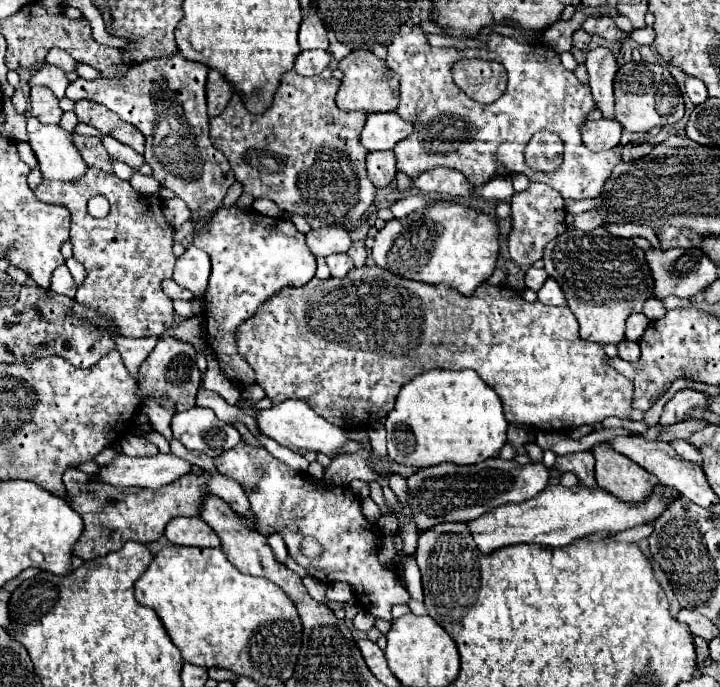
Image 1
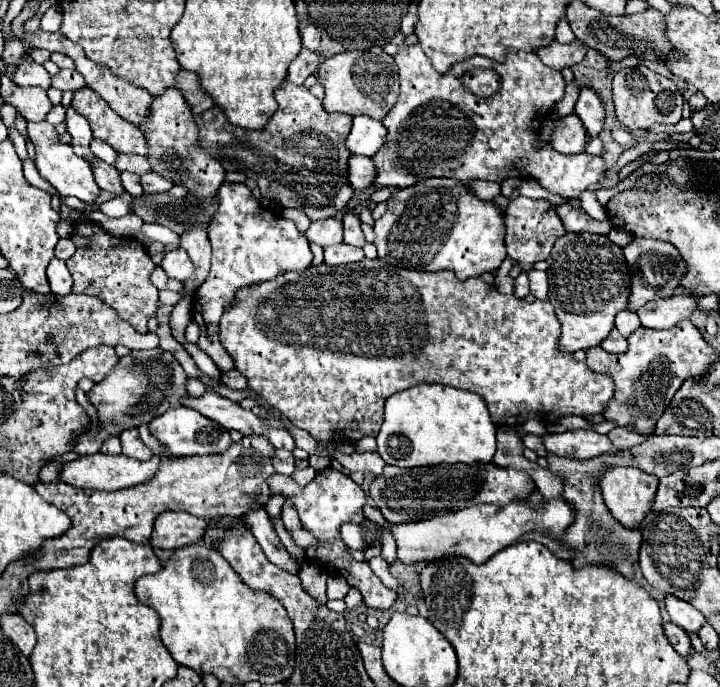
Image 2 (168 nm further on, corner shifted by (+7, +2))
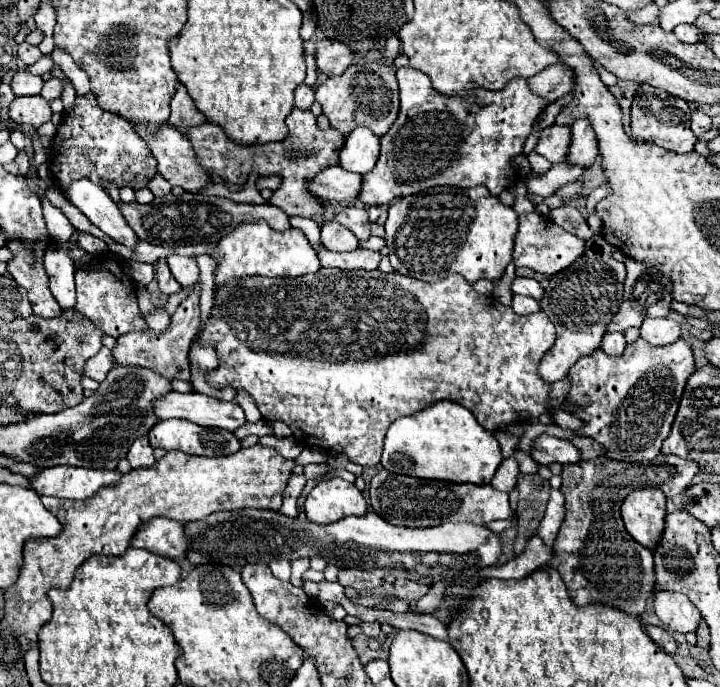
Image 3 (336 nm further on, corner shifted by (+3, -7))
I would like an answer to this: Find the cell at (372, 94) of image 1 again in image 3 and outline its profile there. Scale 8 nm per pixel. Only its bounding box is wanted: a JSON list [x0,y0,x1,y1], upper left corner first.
[315,53,409,138]

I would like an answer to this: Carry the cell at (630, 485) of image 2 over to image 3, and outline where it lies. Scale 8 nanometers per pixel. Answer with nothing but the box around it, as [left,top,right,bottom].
[621,488,665,550]

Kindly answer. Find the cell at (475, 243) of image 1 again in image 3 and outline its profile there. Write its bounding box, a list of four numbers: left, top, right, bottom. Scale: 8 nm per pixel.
[385,186,517,284]

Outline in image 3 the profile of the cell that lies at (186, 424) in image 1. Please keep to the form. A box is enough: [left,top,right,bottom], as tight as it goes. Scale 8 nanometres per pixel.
[149,420,241,456]

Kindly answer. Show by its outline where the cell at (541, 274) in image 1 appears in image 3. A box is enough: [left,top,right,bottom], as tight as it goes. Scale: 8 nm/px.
[511,296,539,316]

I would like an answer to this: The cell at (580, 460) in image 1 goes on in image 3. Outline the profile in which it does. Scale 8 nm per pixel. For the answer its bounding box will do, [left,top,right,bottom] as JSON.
[547,454,699,616]

